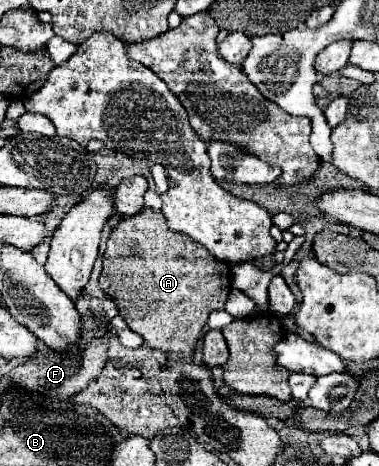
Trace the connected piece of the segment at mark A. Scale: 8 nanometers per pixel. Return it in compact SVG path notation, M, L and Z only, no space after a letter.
M144 208L134 216L122 218L112 228L102 260L104 264L100 274L100 288L114 300L126 324L134 332L138 332L150 348L158 348L164 354L194 352L198 336L202 334L202 328L208 322L208 314L214 312L216 308L224 308L226 296L232 290L230 266L218 262L218 258L214 258L202 244L194 242L186 234L172 232L166 224L164 214L154 212L150 208Z

